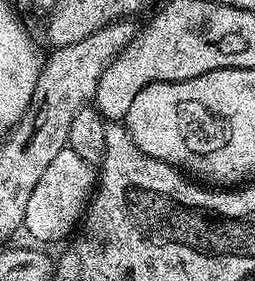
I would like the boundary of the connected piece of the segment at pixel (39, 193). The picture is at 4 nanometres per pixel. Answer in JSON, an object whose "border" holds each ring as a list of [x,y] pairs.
{"border":[[[65,147],[62,152],[58,152],[58,155],[54,156],[54,161],[46,168],[45,172],[43,172],[42,177],[38,180],[37,187],[34,188],[33,195],[30,196],[29,207],[26,208],[26,216],[24,217],[24,230],[27,231],[36,241],[35,243],[44,244],[40,242],[56,242],[58,240],[65,241],[70,235],[71,232],[77,227],[77,224],[81,221],[81,218],[84,216],[87,211],[87,205],[91,201],[91,196],[94,192],[96,186],[96,172],[93,168],[93,165],[86,163],[86,161],[76,152],[72,151],[69,147]]]}

